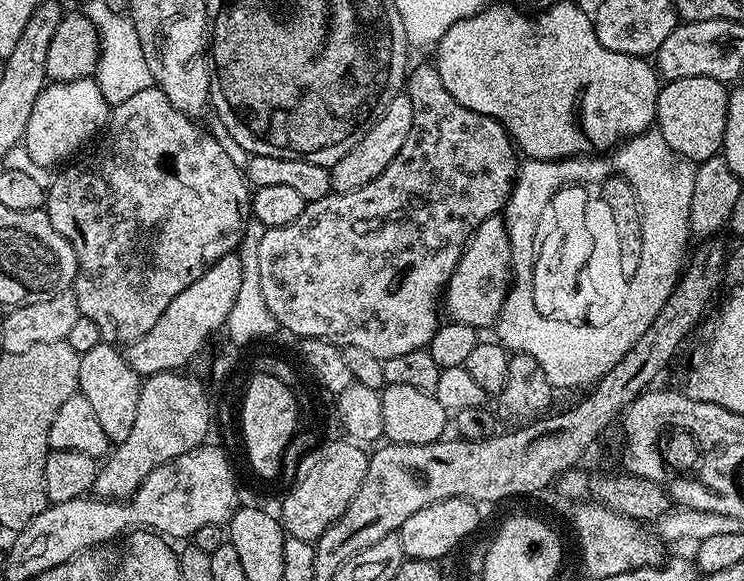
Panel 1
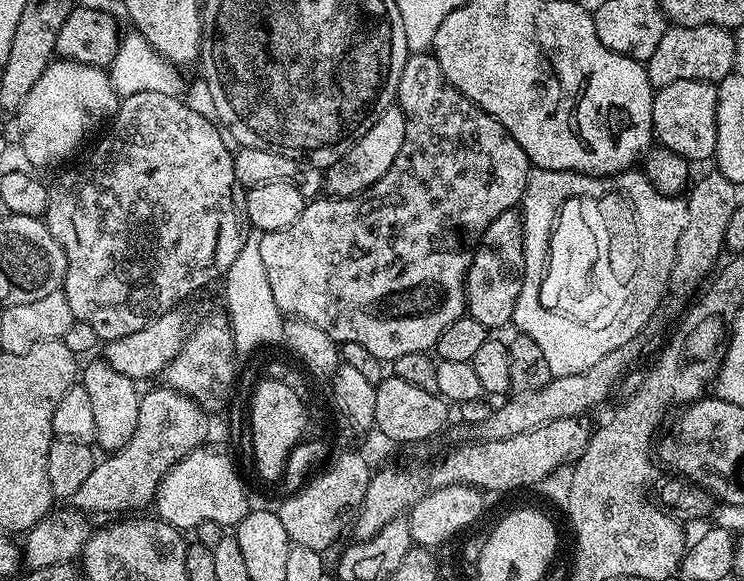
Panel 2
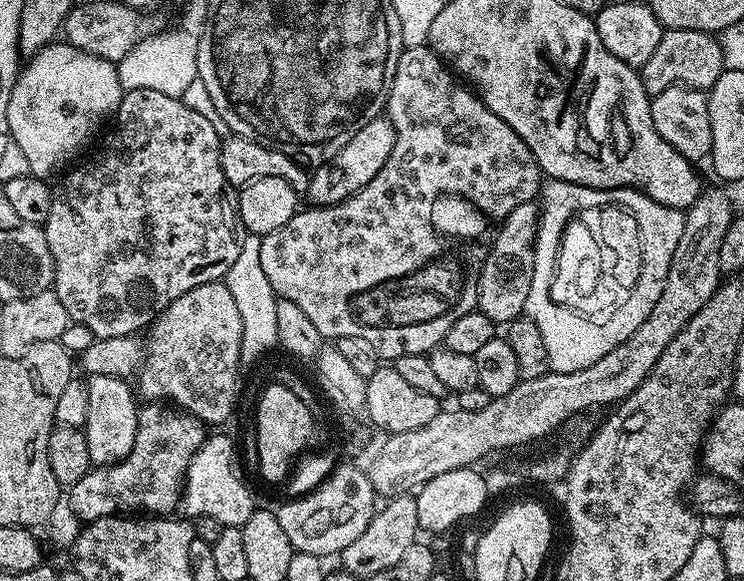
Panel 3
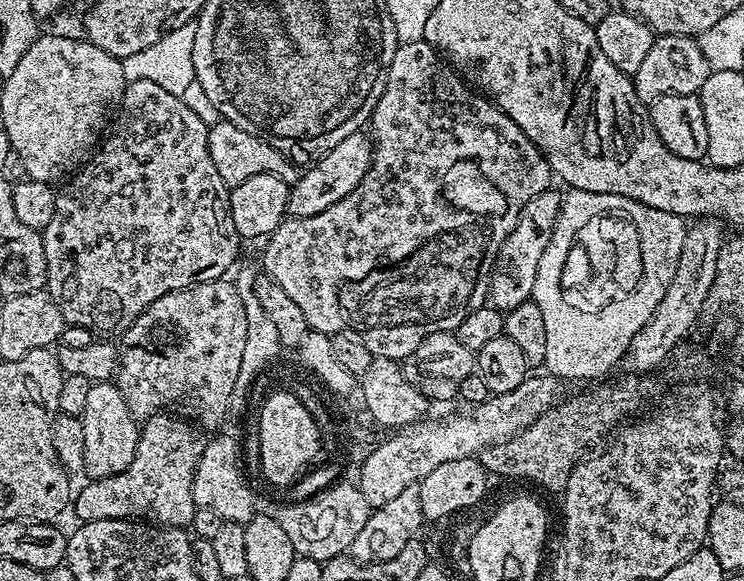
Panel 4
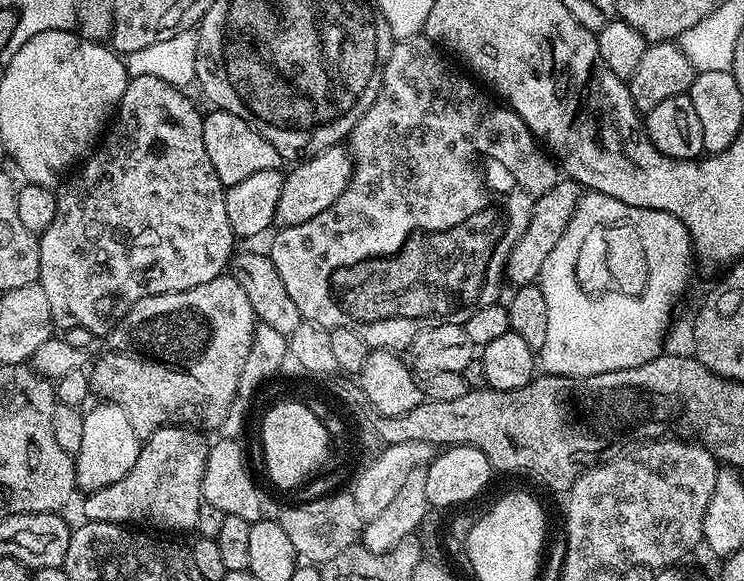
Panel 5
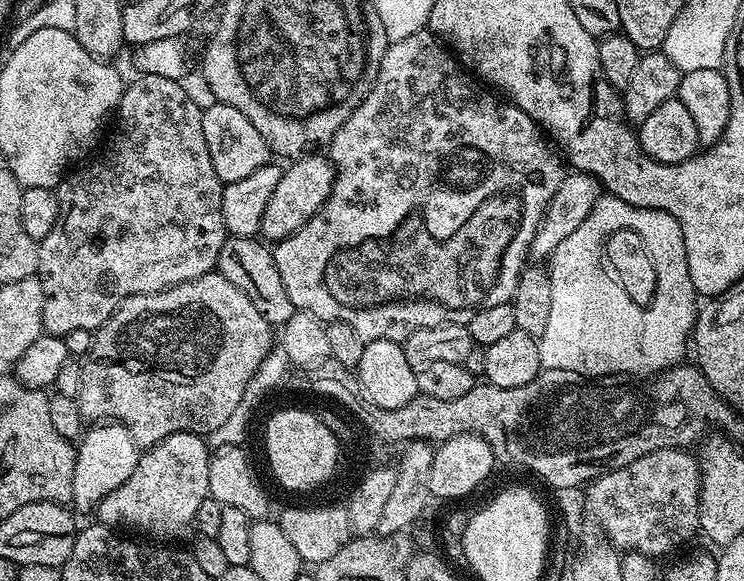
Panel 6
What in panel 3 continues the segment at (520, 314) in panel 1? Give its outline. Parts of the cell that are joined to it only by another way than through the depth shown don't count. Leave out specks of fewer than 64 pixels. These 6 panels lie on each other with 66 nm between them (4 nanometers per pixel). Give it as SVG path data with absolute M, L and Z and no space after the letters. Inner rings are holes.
M548 180L542 188L542 200L543 196L544 204L542 203L540 227L536 237L536 253L534 254L534 270L536 272L532 275L532 281L530 282L532 293L526 298L524 311L527 319L532 320L534 326L538 326L538 331L542 334L542 342L546 342L549 369L553 372L573 372L574 370L582 370L586 366L598 362L598 358L610 354L610 350L614 350L614 346L626 342L626 338L630 338L630 334L634 334L634 330L638 330L638 326L642 326L642 322L646 322L650 310L658 302L658 298L662 298L662 286L668 277L670 258L672 257L673 250L678 246L678 238L682 238L684 212L679 208L667 208L658 202L654 202L645 192L630 191L622 188L587 188L586 186L578 186L570 182L562 182L561 180ZM609 206L622 209L627 215L634 218L634 222L638 226L638 234L641 236L640 254L642 262L640 263L638 282L634 282L634 290L630 290L626 302L618 305L613 310L611 316L599 320L581 316L573 312L571 308L563 308L562 305L552 301L552 295L550 294L552 272L548 270L544 272L544 252L554 254L558 251L560 240L564 237L564 233L567 232L568 224L572 221L572 217L576 212L588 212Z

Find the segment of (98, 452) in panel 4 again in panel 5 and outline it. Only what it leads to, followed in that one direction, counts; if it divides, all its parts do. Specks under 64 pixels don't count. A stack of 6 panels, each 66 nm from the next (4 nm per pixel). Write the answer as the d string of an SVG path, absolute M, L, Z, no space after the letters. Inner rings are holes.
M96 402L92 409L84 412L82 446L74 454L77 489L87 494L126 478L134 462L138 462L141 443L142 437L134 434L134 426L130 426L130 418L126 418L126 410L122 410L122 406Z

